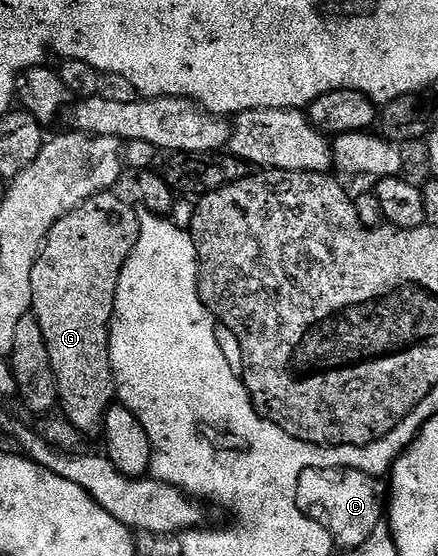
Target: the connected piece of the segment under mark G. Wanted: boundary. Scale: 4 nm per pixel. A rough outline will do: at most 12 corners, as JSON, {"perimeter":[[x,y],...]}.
{"perimeter":[[97,194],[32,268],[60,410],[101,435],[138,210]]}

